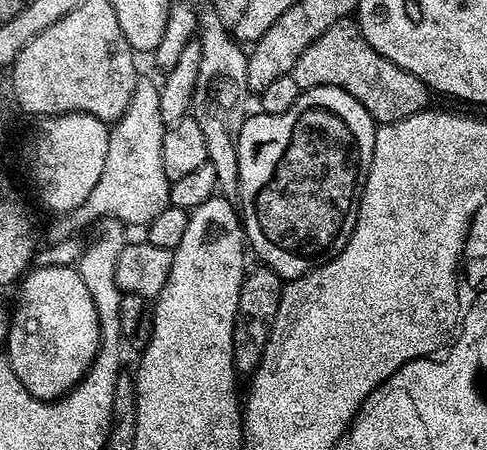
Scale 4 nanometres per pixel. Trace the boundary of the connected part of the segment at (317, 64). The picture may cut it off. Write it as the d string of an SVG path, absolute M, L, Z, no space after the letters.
M354 19L332 23L332 27L328 27L328 31L324 31L324 35L320 35L320 39L312 42L304 55L296 59L292 75L299 90L331 85L348 91L348 95L356 98L374 116L375 122L383 125L419 113L431 104L432 90L416 75L377 53L372 43L364 39Z

